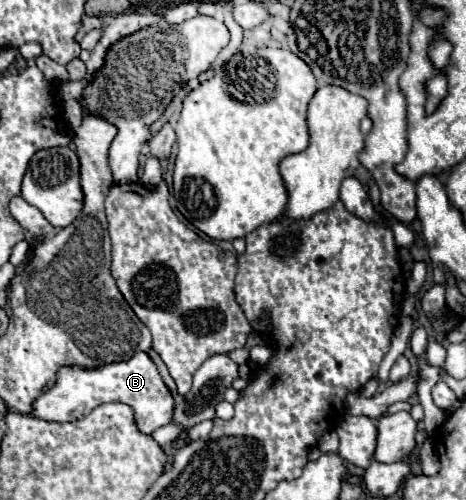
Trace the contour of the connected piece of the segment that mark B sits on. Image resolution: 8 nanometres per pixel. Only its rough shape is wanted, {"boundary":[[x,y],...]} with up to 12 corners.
{"boundary":[[146,352],[82,370],[62,366],[34,400],[42,420],[132,406],[144,434],[170,424],[174,398]]}

